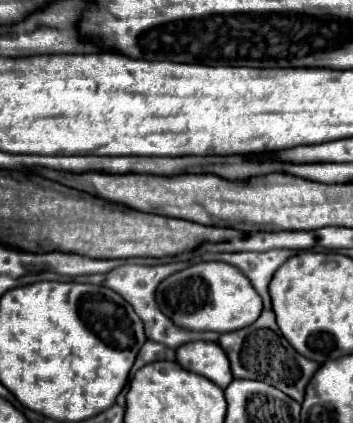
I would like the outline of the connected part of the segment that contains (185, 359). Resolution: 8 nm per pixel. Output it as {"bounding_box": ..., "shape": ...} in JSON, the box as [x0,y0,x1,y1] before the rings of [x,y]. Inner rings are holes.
{"bounding_box":[176,341,234,387],"shape":[[[194,341],[176,349],[178,363],[192,373],[198,373],[218,387],[226,387],[234,377],[230,373],[230,363],[226,353],[220,349],[218,343],[212,341]]]}

